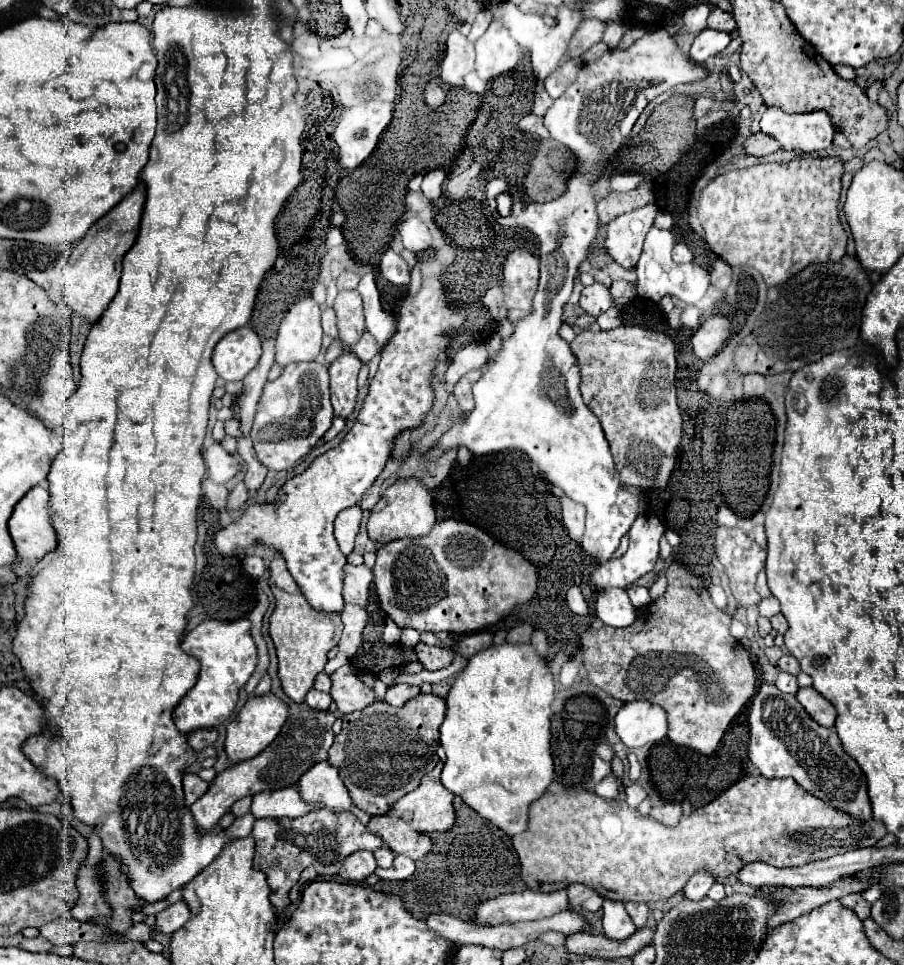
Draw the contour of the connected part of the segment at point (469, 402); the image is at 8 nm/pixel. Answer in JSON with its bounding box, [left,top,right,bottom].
[454,369,482,413]

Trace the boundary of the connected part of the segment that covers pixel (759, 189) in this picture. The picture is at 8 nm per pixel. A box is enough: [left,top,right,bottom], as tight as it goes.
[698,155,848,287]

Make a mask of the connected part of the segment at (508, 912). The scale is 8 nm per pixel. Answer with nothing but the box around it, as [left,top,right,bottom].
[476,889,568,925]

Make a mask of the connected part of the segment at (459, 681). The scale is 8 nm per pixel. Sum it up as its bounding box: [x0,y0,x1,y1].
[440,643,554,837]

